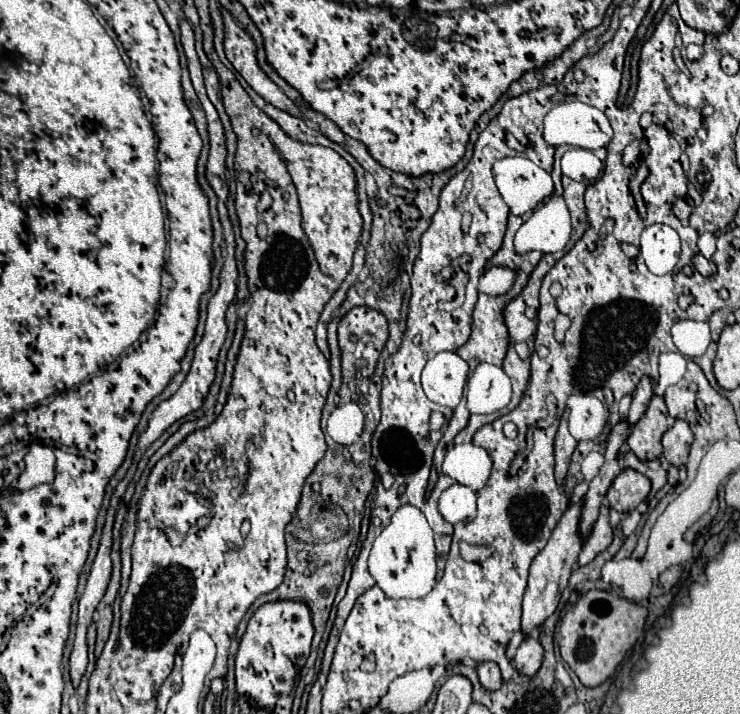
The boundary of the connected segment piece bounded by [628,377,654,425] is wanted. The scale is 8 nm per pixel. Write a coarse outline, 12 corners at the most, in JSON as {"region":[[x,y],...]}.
{"region":[[642,377],[628,411],[634,425],[654,395],[654,379]]}

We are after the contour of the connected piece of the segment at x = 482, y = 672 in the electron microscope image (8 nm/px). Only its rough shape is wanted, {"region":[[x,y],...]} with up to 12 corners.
{"region":[[494,661],[478,665],[480,683],[486,689],[500,689],[502,675]]}

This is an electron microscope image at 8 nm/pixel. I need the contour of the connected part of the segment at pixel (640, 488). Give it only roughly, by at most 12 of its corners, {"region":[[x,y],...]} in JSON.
{"region":[[634,469],[614,479],[606,497],[628,513],[650,493],[650,481]]}

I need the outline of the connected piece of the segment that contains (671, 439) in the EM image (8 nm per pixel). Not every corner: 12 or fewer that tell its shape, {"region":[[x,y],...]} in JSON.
{"region":[[682,419],[662,435],[664,457],[682,467],[694,433]]}

